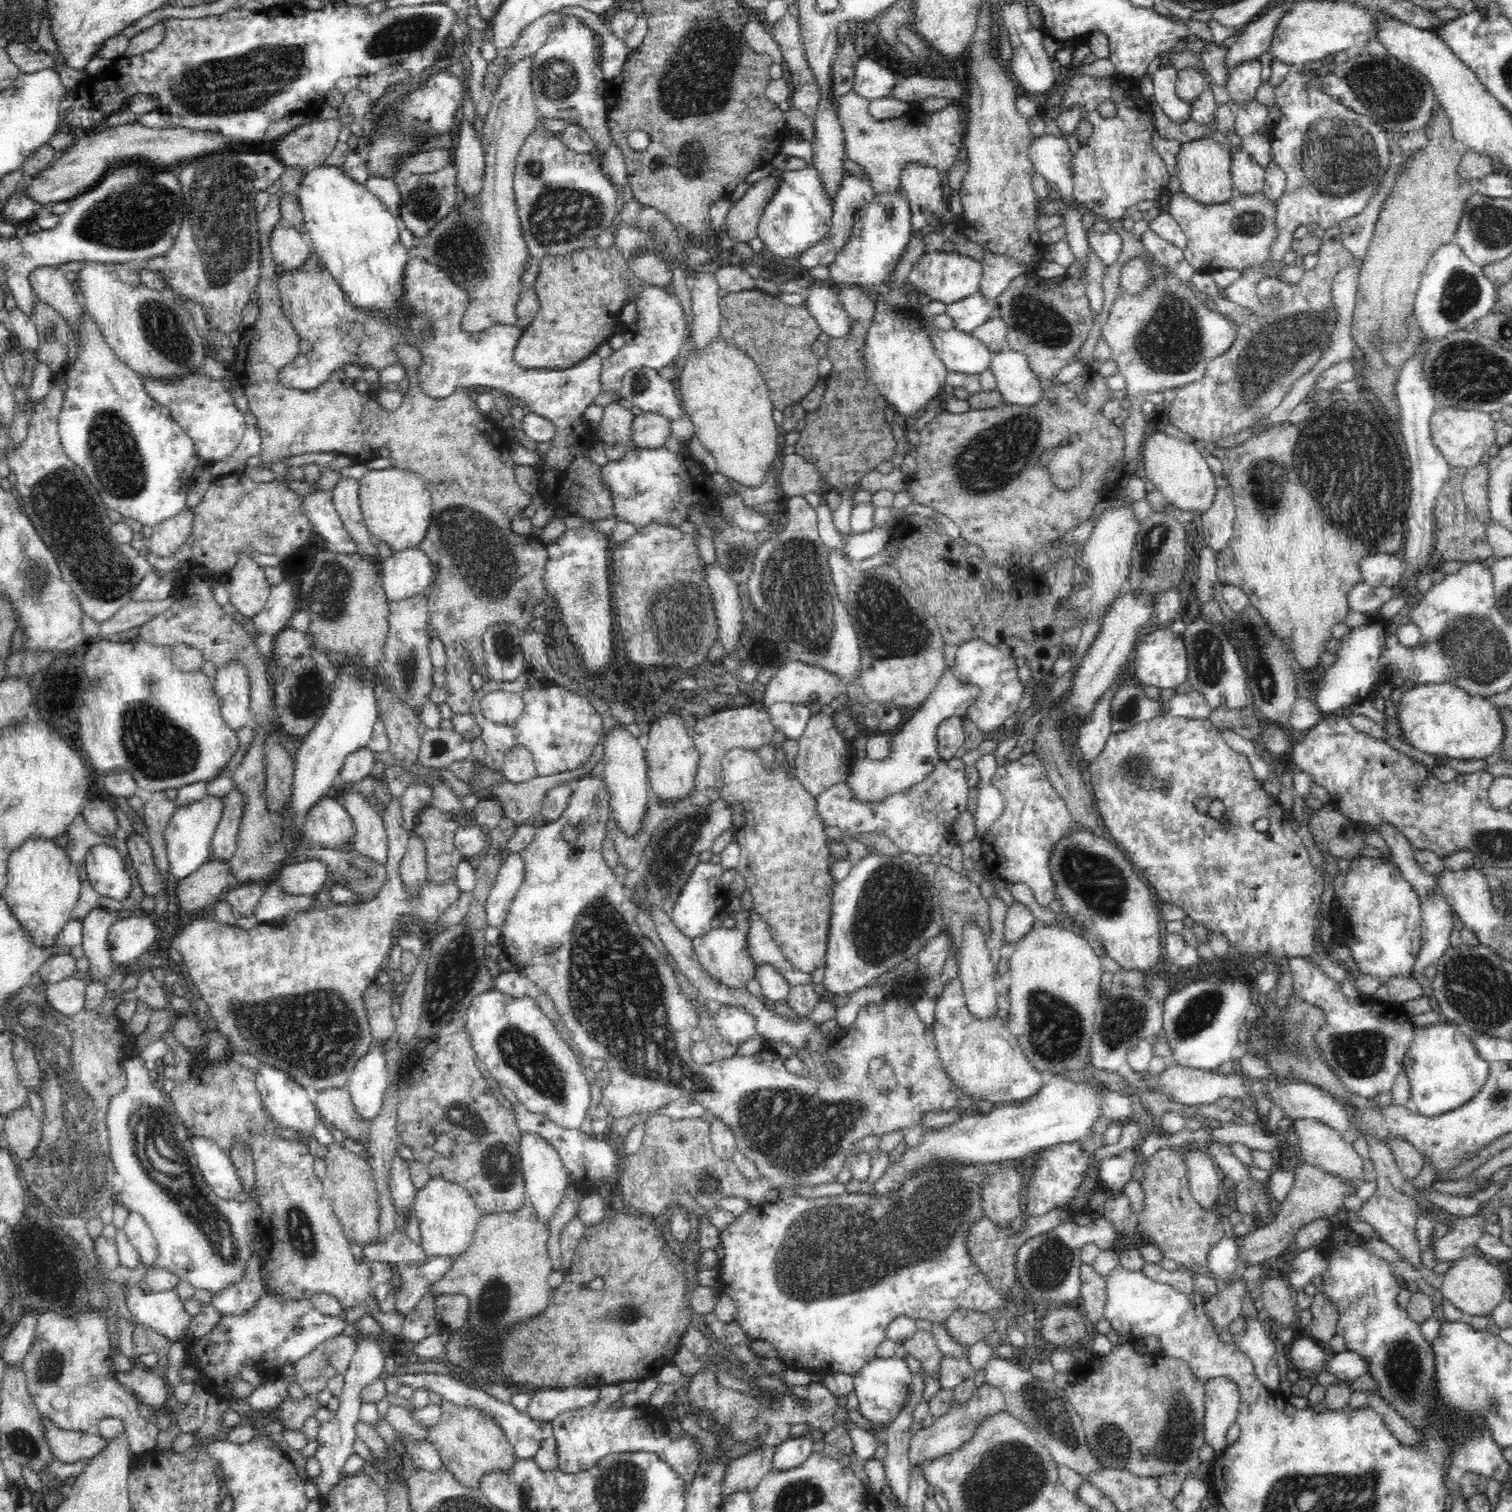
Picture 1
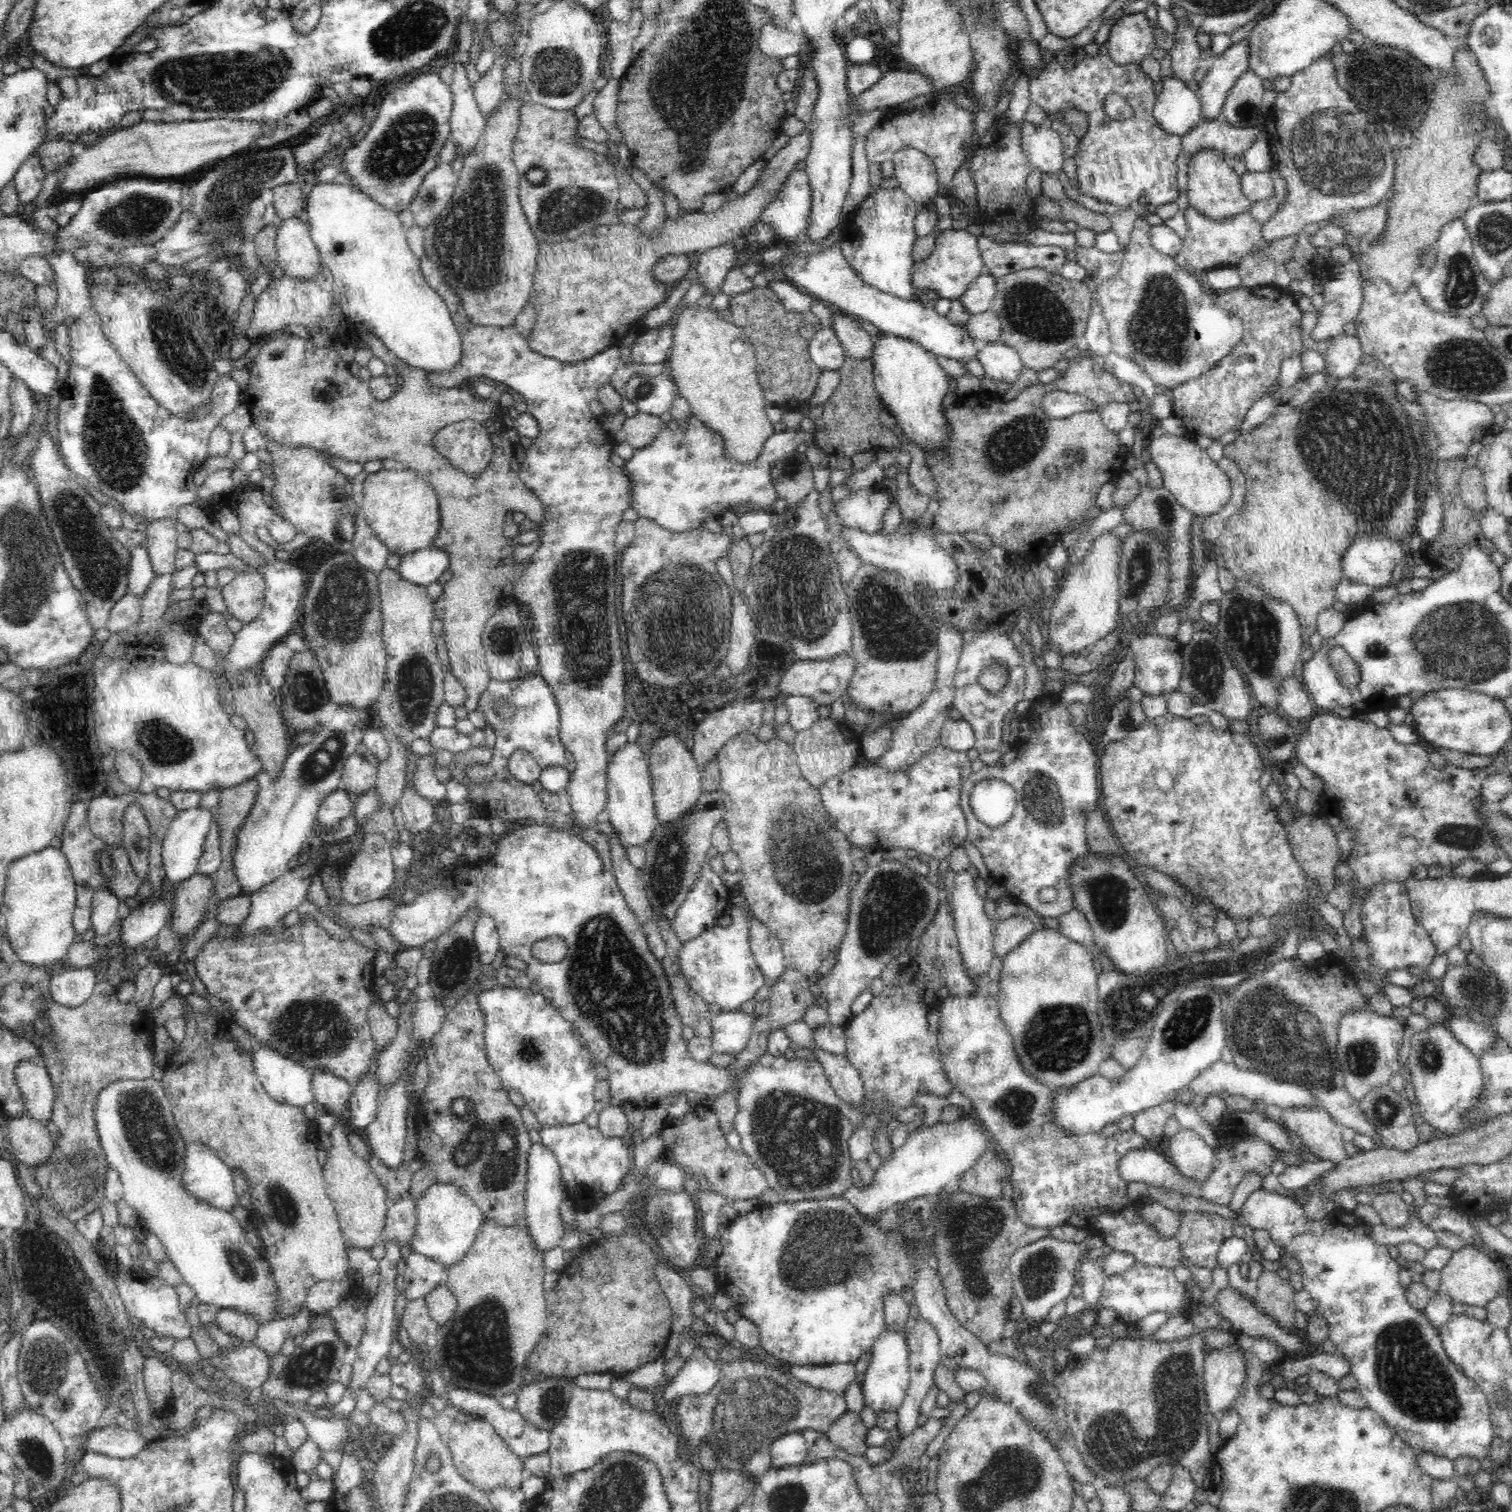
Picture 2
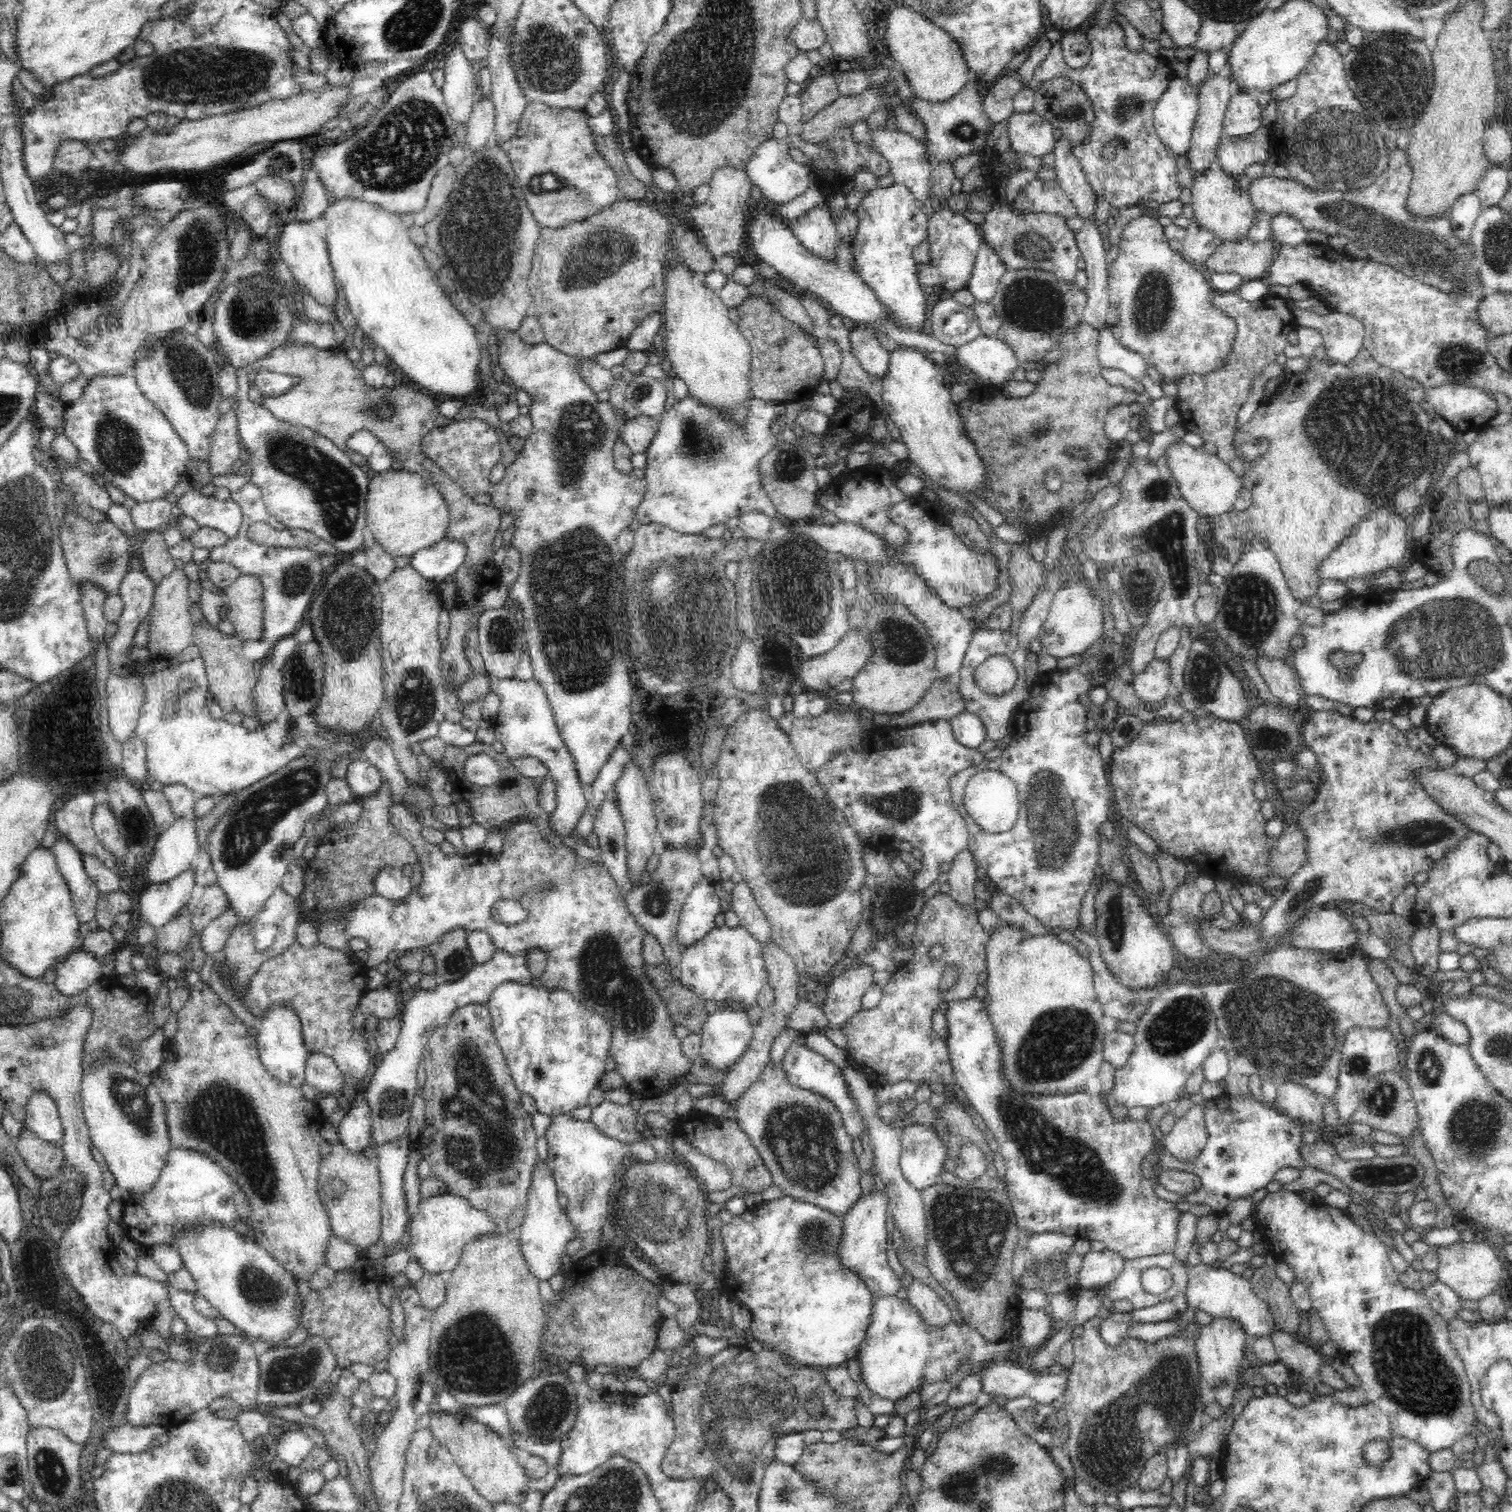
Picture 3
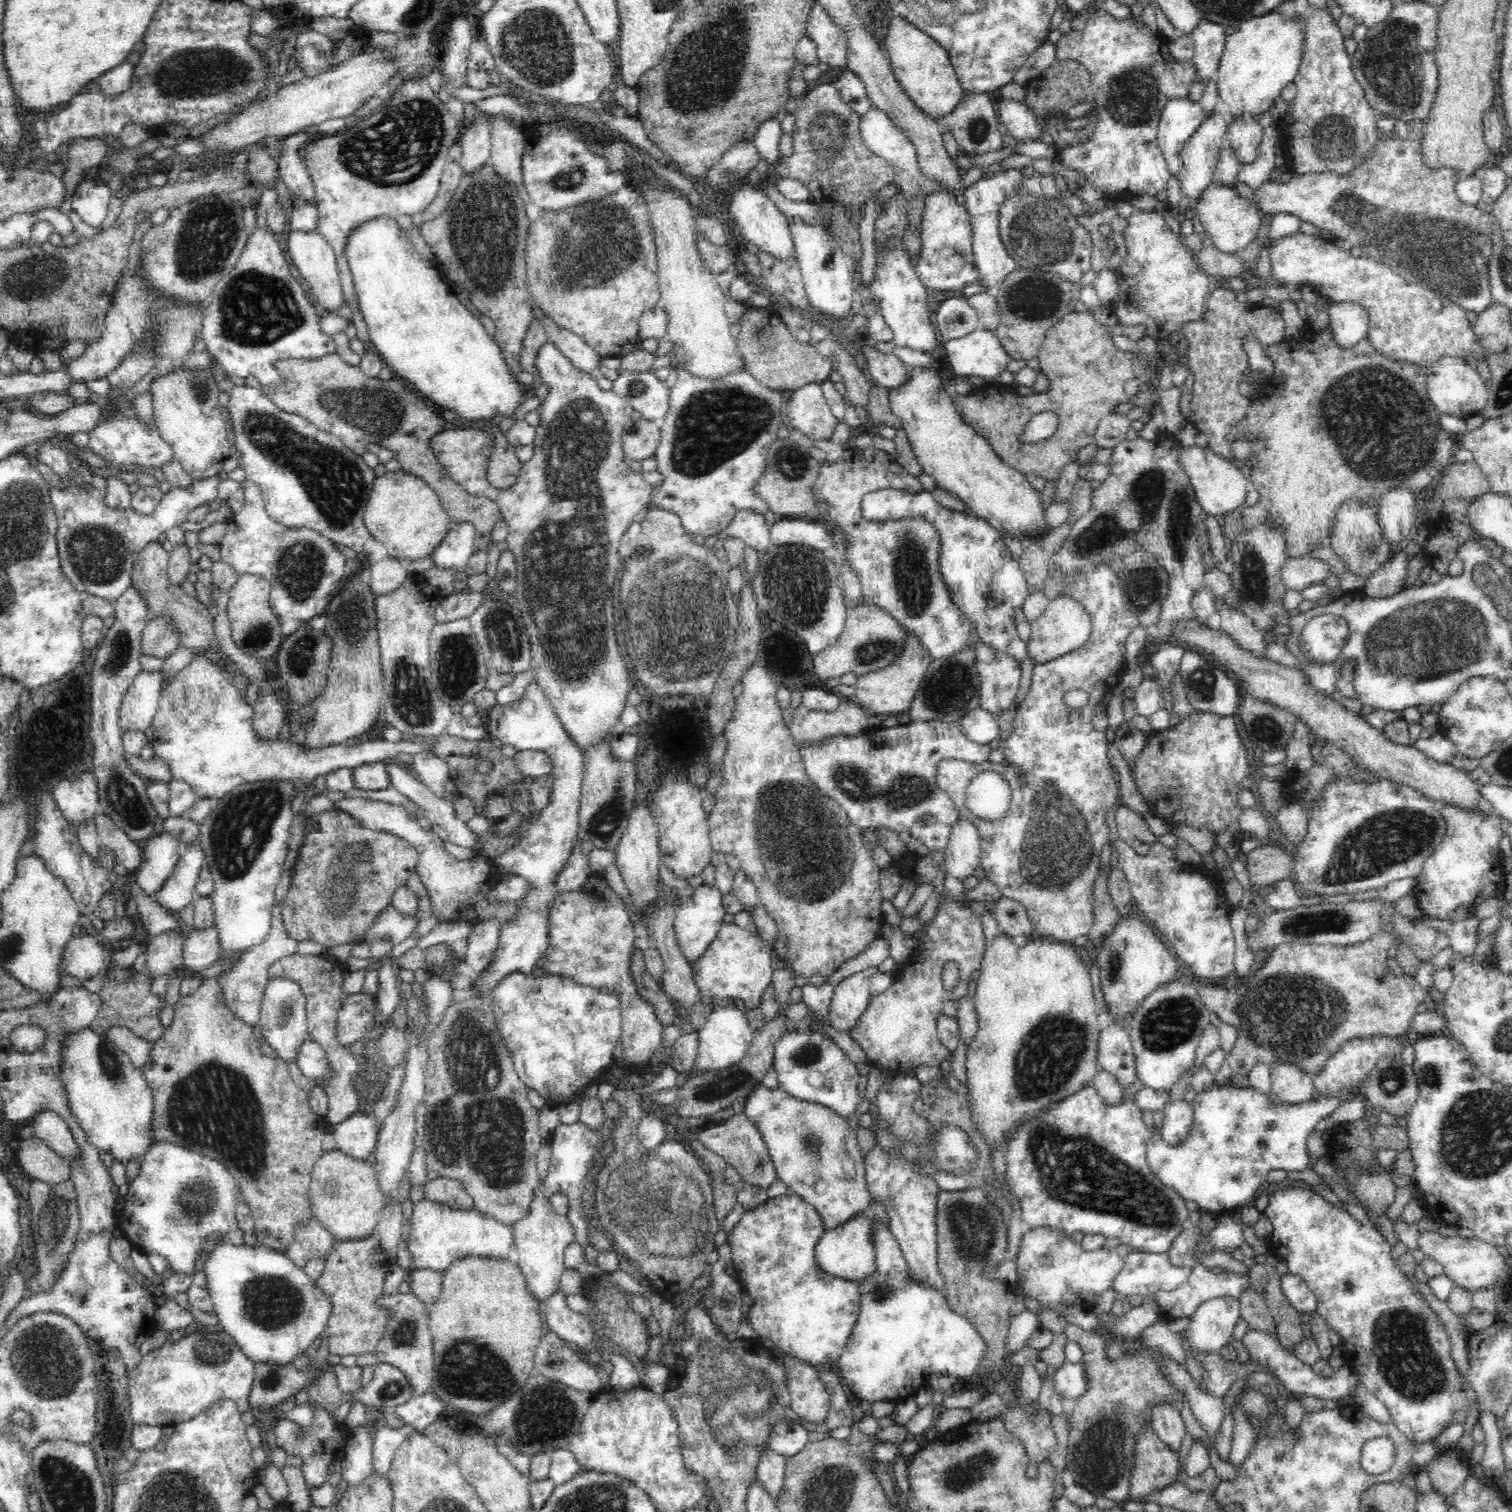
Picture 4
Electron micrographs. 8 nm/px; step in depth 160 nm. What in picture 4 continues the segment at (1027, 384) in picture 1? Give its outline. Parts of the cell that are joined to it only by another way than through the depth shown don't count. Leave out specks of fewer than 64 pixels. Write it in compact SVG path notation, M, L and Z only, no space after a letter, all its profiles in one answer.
M976 329L964 338L943 341L947 358L958 376L977 376L984 382L996 382L1007 370L1010 356L995 331Z

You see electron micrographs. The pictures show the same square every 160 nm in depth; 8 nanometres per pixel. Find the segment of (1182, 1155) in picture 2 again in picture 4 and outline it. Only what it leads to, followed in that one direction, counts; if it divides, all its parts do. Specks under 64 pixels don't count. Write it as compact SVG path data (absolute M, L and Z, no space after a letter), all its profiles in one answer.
M1187 1098L1168 1102L1163 1108L1165 1117L1163 1118L1162 1130L1160 1131L1162 1142L1170 1145L1184 1142L1190 1137L1194 1109L1191 1101Z

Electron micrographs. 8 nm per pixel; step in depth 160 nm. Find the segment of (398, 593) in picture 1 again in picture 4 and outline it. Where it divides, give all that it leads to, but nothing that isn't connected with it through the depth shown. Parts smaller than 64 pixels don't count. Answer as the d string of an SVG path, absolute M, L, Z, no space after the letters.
M466 522L461 524L454 524L450 532L442 539L442 542L433 550L432 555L429 556L431 563L440 568L440 570L452 570L455 568L457 571L464 571L464 566L468 562L468 558L473 554L473 546L475 543L475 527L474 525Z

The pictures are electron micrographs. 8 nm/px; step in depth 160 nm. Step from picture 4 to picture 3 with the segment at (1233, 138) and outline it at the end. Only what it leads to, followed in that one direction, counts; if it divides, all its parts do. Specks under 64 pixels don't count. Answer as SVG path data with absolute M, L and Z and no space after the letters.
M1235 91L1229 100L1225 117L1223 120L1223 133L1231 137L1245 137L1246 135L1256 132L1263 124L1260 122L1262 120L1262 108L1257 101L1257 97L1252 93L1246 93L1244 91Z

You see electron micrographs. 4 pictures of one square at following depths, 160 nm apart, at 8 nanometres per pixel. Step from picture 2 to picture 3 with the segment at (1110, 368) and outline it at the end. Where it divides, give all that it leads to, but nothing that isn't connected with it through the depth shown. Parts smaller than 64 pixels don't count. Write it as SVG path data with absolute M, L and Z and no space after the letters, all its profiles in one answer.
M1104 327L1099 331L1097 357L1102 368L1121 370L1142 384L1150 400L1158 400L1164 396L1161 385L1153 382L1147 373L1147 362L1140 356L1140 353L1124 348L1114 338L1109 328Z

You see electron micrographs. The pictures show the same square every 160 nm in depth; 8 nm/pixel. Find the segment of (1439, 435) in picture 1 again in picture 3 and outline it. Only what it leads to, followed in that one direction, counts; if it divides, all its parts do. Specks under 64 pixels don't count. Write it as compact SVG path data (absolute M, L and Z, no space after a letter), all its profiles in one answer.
M1450 384L1425 390L1426 402L1456 431L1468 432L1486 426L1499 410L1501 399L1470 385Z

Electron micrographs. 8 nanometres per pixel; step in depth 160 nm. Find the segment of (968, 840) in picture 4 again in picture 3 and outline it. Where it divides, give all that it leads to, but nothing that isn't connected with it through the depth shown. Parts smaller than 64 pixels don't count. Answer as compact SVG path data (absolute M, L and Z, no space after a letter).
M968 848L956 854L951 862L951 868L947 873L950 884L949 894L958 905L975 908L974 884L979 880L977 878L977 866L974 854Z

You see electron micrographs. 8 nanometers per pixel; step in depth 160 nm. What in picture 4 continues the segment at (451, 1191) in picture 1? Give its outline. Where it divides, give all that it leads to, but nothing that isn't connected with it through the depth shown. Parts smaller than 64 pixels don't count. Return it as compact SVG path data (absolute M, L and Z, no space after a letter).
M421 1200L420 1202L413 1203L413 1215L411 1217L411 1235L407 1242L408 1250L412 1257L412 1269L430 1269L434 1271L445 1271L456 1259L474 1255L474 1258L490 1258L490 1259L506 1259L508 1258L508 1252L514 1250L514 1235L513 1225L504 1224L502 1221L498 1221L494 1218L488 1217L476 1209L456 1209L449 1206L444 1206L438 1202L431 1200Z

